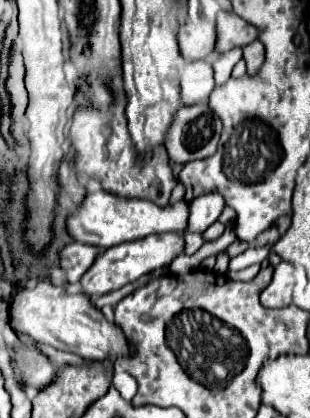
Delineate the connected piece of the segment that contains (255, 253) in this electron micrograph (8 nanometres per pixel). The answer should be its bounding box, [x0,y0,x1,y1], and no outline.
[236,247,270,270]

